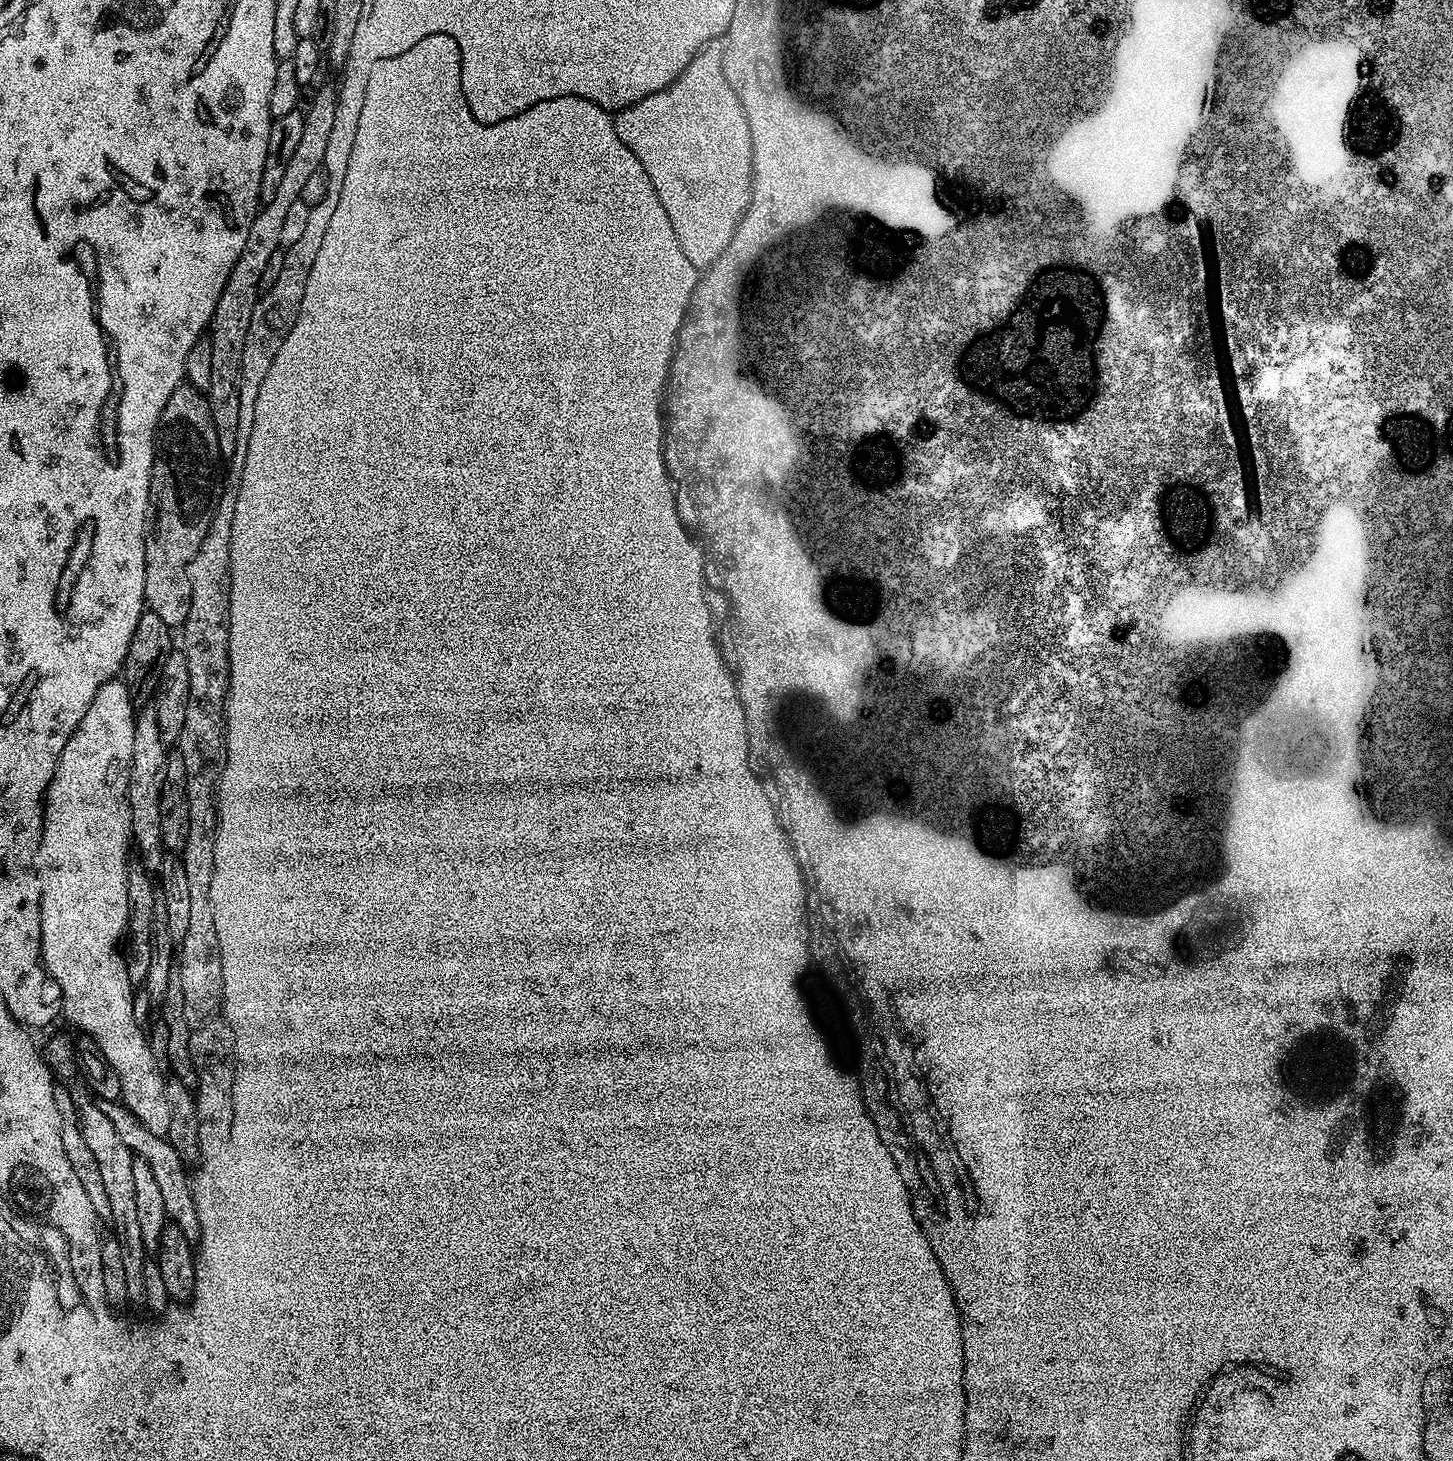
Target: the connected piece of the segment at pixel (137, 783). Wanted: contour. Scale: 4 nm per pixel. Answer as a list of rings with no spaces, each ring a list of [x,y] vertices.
[[[137,723],[134,730],[134,754],[130,762],[130,782],[128,783],[128,805],[132,815],[131,843],[140,851],[139,859],[149,870],[159,869],[162,859],[162,806],[160,795],[166,782],[166,766],[168,765],[169,745],[155,726]]]

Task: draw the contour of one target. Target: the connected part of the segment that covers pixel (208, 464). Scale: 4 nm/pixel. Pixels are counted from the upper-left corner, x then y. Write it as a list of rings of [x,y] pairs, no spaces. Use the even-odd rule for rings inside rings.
[[[182,382],[174,390],[174,394],[170,394],[170,402],[166,402],[160,415],[156,461],[152,463],[154,527],[150,538],[144,541],[144,603],[147,611],[158,614],[158,618],[162,618],[162,622],[170,626],[183,625],[190,611],[191,578],[188,571],[210,530],[216,503],[222,493],[220,463],[222,457],[209,397],[201,389]]]

